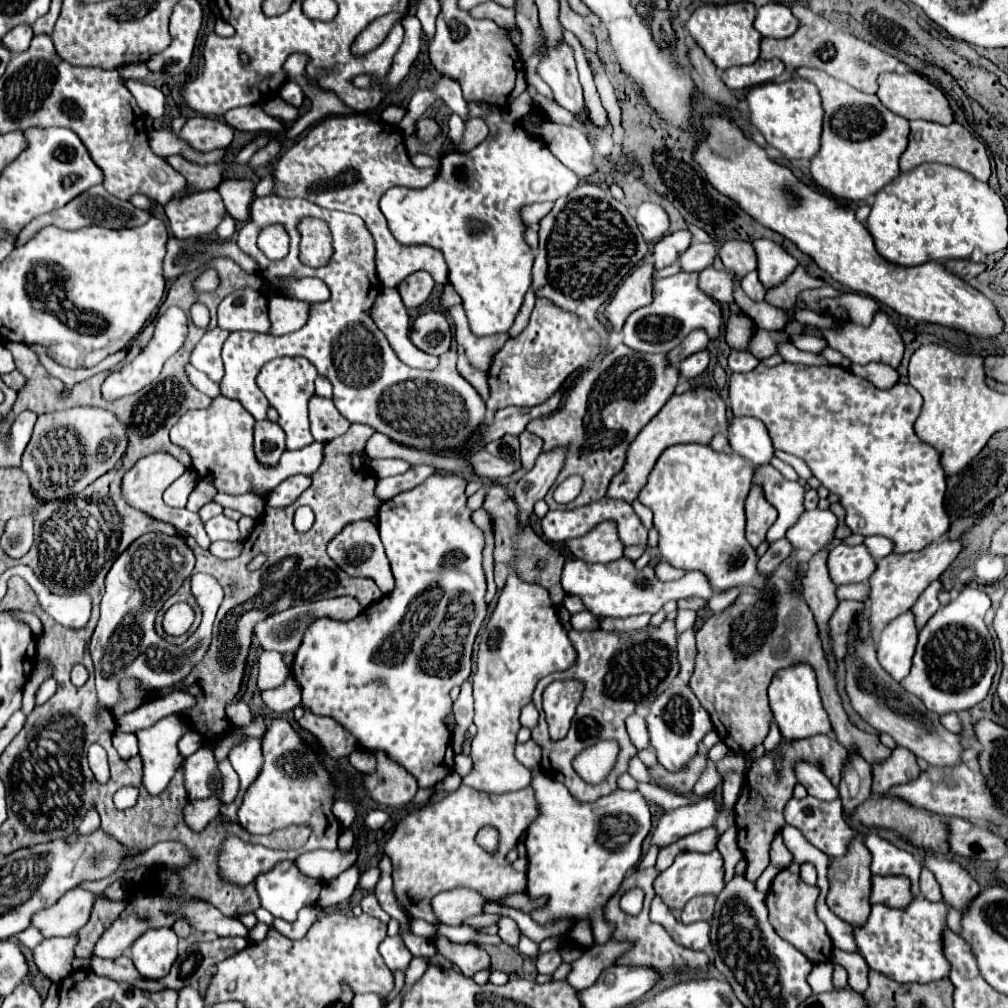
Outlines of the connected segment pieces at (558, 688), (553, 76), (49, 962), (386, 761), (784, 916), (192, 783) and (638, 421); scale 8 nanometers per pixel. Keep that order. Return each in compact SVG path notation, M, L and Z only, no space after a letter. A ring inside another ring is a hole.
M578 679L554 681L544 689L542 705L552 741L566 737L570 729L570 721L576 715L576 707L582 701L582 691L584 691L584 683Z
M566 41L546 49L546 55L538 65L538 75L550 85L558 105L572 113L582 111L584 97L576 73L574 49Z
M76 935L50 937L38 945L38 969L54 983L62 981L72 971Z
M384 751L373 752L378 767L376 773L364 777L368 793L382 805L406 807L418 791L418 781L402 765L394 763Z
M790 869L780 871L774 881L772 887L766 895L766 903L770 909L770 923L776 929L776 933L786 939L788 943L792 943L802 955L806 955L812 963L820 963L820 961L830 961L832 955L832 941L826 933L824 923L818 919L816 915L816 901L820 895L820 887L814 885L806 885L800 875L792 873Z
M208 747L198 749L184 761L184 785L190 799L208 799L222 795L222 773L218 769L218 761ZM212 779L216 781L216 789L212 789Z
M630 347L614 349L612 353L606 353L602 363L592 365L590 371L578 379L578 385L570 389L566 403L558 413L552 413L542 421L530 421L526 429L544 439L544 451L558 445L568 447L568 459L552 491L572 475L580 475L584 481L580 495L566 505L556 503L550 491L544 497L550 509L576 509L606 495L612 477L626 463L626 451L630 443L672 397L678 377L680 371L676 365L670 365L666 353L652 355L634 351Z

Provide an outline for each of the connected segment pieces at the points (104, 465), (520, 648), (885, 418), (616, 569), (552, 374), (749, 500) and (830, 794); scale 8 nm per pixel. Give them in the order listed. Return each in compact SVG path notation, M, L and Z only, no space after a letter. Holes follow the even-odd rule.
M82 405L82 407L38 415L38 421L34 425L34 435L22 457L22 469L28 473L32 485L34 485L32 451L40 447L40 439L48 435L48 431L50 431L50 499L80 493L100 475L108 473L128 447L128 427L120 423L120 419L114 413L106 409ZM68 451L72 455L68 455Z
M510 571L508 581L498 597L498 603L488 619L488 625L480 637L478 645L478 655L476 655L476 675L472 679L474 685L474 725L478 727L478 733L472 739L472 757L474 757L474 773L466 775L462 779L464 785L470 785L478 791L486 793L512 793L528 787L532 783L532 771L524 767L516 757L514 757L514 745L516 745L516 733L522 727L518 717L520 709L532 701L532 691L536 683L554 673L554 671L564 671L574 663L574 647L570 645L568 631L560 625L556 605L552 605L548 591L538 587L538 585L528 585L516 577L516 573Z
M758 363L756 369L748 371L748 373L734 373L730 377L730 407L732 407L732 413L736 417L754 417L754 419L760 419L768 433L770 433L770 439L774 443L776 449L780 451L786 451L786 453L792 453L800 459L806 461L806 465L810 467L812 475L830 491L830 493L836 493L840 497L840 505L846 509L846 525L852 529L852 533L860 533L864 537L868 535L882 535L890 541L894 541L894 553L908 553L908 551L920 551L924 549L928 543L932 541L940 541L944 539L944 535L948 533L950 529L950 515L944 507L944 493L946 493L946 471L942 467L942 461L940 461L940 453L926 445L924 441L918 439L918 435L914 433L914 421L918 419L920 415L920 409L922 409L922 397L920 393L908 385L908 391L906 391L906 385L904 383L898 383L894 385L892 389L878 389L874 387L870 381L862 379L862 377L856 377L852 375L850 371L842 369L842 367L836 367L836 365L826 365L826 367L808 367L808 365L794 365L794 363L780 363L778 367L766 367L762 363Z
M622 557L622 559L606 563L606 565L600 565L600 563L592 565L592 563L584 563L580 559L566 561L564 571L562 571L562 589L568 595L580 597L584 607L594 617L612 617L612 619L624 619L624 617L642 615L642 613L654 615L668 601L678 601L678 599L686 599L686 597L710 599L710 595L712 595L712 589L708 585L706 577L702 577L702 573L688 571L680 579L680 583L662 583L656 577L652 563L648 563L644 569L634 569L634 561L630 561L628 557Z
M540 297L526 329L518 337L508 339L494 357L488 371L490 399L486 401L486 407L498 411L506 405L540 405L552 397L576 369L596 355L598 349L586 343L580 317L556 307L550 299Z
M752 485L746 497L746 539L752 547L758 547L764 537L766 529L774 523L776 509L764 499L764 491L760 485Z
M798 763L796 777L798 777L798 783L806 787L808 795L814 795L820 801L838 799L838 789L828 781L828 777L818 767L808 765L808 763Z

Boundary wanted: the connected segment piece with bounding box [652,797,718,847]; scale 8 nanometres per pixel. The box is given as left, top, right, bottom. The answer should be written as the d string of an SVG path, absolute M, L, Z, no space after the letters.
M704 797L698 803L684 805L674 811L664 813L664 817L660 819L660 823L652 835L652 843L658 847L664 847L664 845L674 843L678 837L686 837L690 833L712 827L716 813L718 813L718 805L716 805L716 801L712 801L712 799L706 801L706 799L710 799L710 797Z

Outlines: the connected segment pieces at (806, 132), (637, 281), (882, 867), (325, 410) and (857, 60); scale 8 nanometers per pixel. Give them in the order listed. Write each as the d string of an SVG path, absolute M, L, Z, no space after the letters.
M788 79L780 83L764 83L752 87L746 95L752 123L762 131L768 145L782 151L786 159L812 159L820 149L822 105L818 89L806 79Z
M642 263L616 291L606 307L606 317L610 319L614 329L622 329L622 323L632 311L652 303L652 275L654 265Z
M874 833L866 835L866 843L870 843L870 851L872 851L872 859L874 859L870 869L874 869L874 873L878 873L878 875L906 875L912 883L910 885L912 897L918 899L920 897L918 877L920 877L922 865L910 853L904 853L902 849L890 845L888 841L882 841Z
M312 395L312 399L308 401L308 411L310 411L310 427L314 441L320 443L332 441L334 437L344 435L350 427L350 421L338 413L332 399Z
M794 5L792 7L794 15L800 19L800 29L786 39L768 39L762 37L762 53L760 59L780 59L786 65L786 73L794 73L798 67L810 67L810 69L820 69L826 71L828 75L852 85L854 89L862 91L862 93L876 93L878 91L878 83L876 77L882 71L894 71L894 67L898 65L898 59L894 59L892 55L876 49L874 45L868 45L844 31L838 31L834 25L830 25L826 19L818 17L816 13L812 13L810 9L802 7L802 5Z

